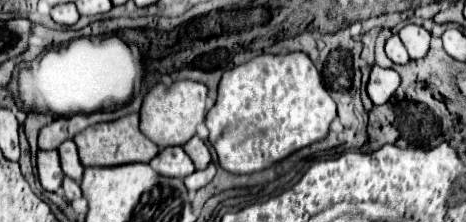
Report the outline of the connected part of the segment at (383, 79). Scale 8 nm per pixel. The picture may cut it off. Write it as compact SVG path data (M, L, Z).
M373 65L373 71L367 83L367 95L371 97L373 105L385 105L385 101L389 101L389 97L397 91L397 85L401 85L399 79L401 77L397 71Z

